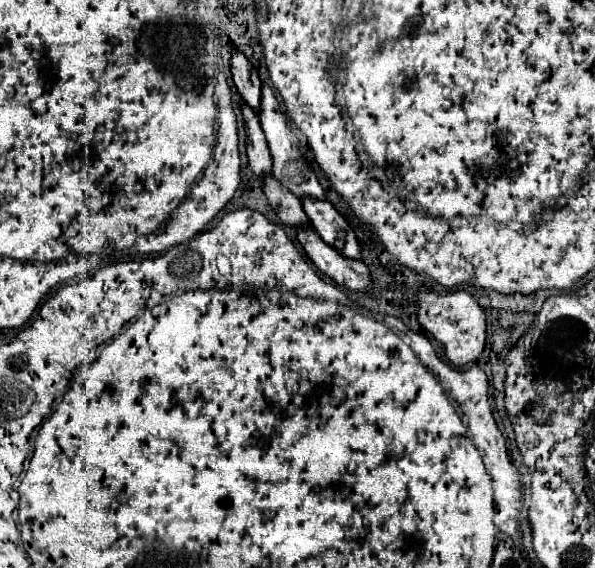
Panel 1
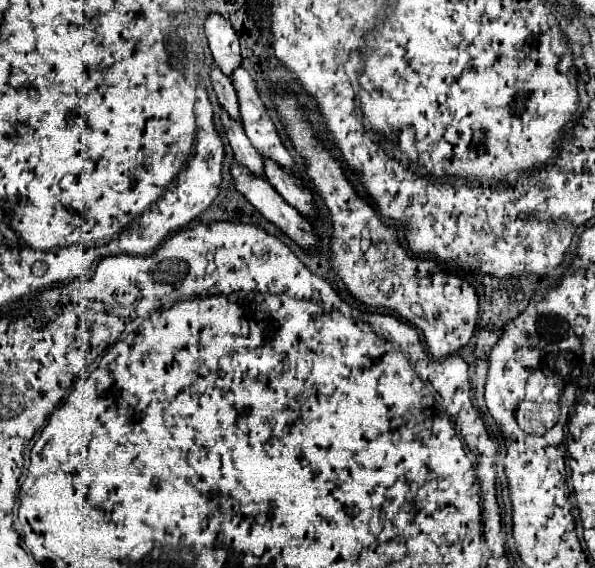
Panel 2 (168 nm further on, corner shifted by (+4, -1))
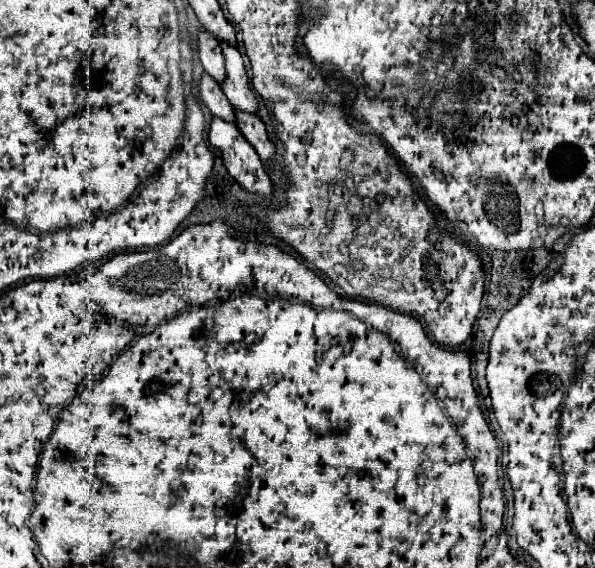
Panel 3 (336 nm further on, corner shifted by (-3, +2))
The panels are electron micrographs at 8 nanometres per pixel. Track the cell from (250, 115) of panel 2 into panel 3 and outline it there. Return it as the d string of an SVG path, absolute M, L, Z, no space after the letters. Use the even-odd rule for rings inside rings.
M223 44L223 56L225 56L225 68L227 68L227 80L221 86L225 96L231 100L231 104L239 112L257 114L259 112L259 100L255 92L249 86L247 70L243 64L243 58L237 48Z

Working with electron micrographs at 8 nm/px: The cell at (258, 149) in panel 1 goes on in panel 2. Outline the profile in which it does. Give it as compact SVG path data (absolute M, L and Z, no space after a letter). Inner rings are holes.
M212 65L210 69L210 81L212 81L212 87L214 87L214 93L220 101L220 105L230 113L232 119L240 119L240 113L238 113L238 99L236 99L236 91L230 83L230 77L224 75L216 65Z

